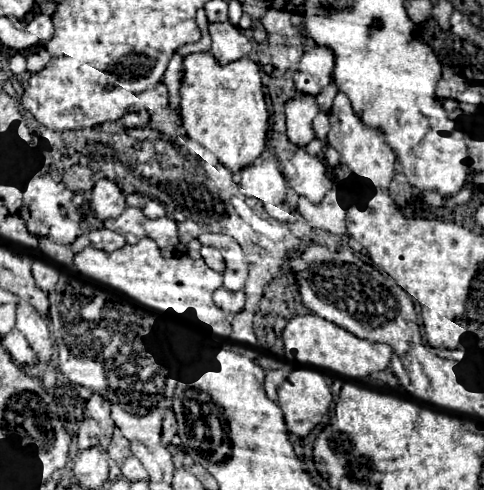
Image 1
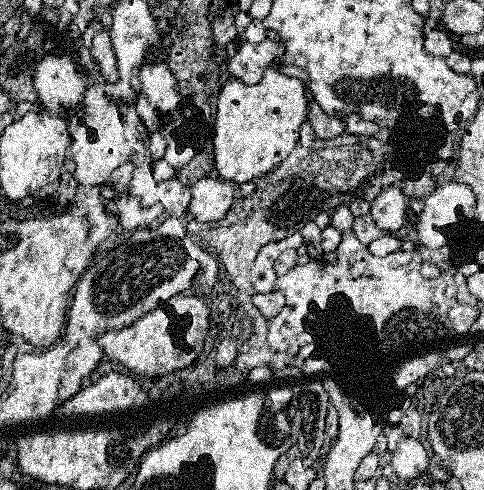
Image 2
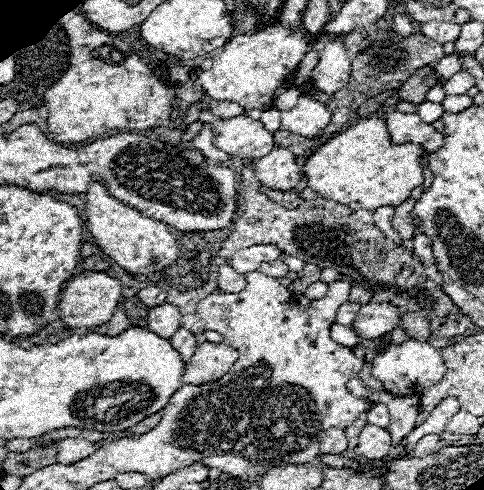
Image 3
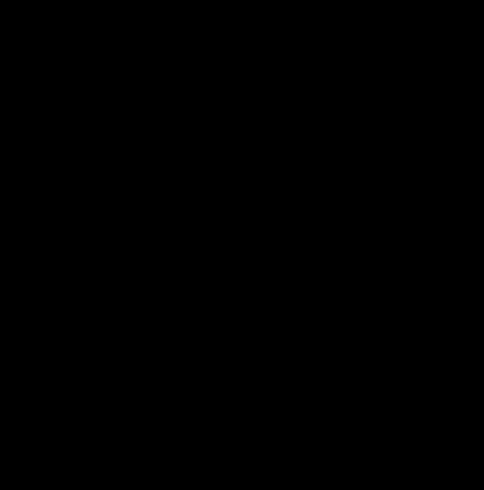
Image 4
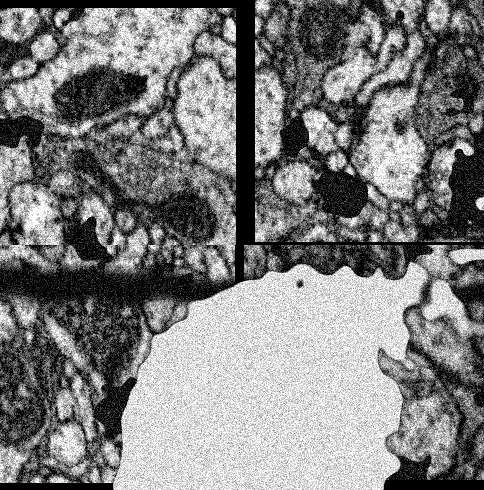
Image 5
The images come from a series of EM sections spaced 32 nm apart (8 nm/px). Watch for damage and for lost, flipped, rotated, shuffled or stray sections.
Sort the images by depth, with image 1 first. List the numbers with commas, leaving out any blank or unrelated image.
1, 2, 3, 5

